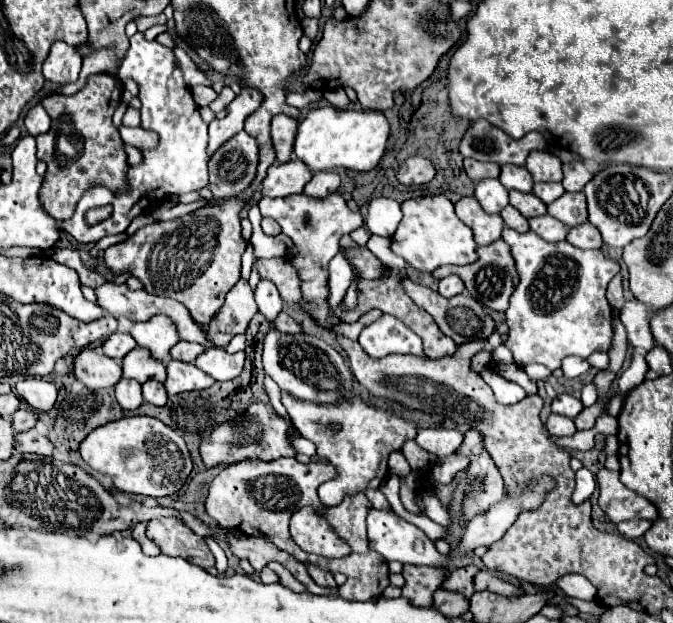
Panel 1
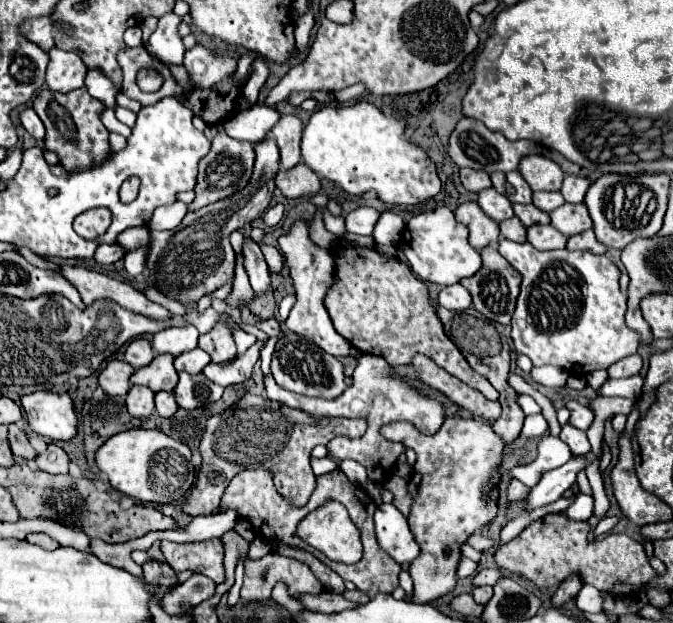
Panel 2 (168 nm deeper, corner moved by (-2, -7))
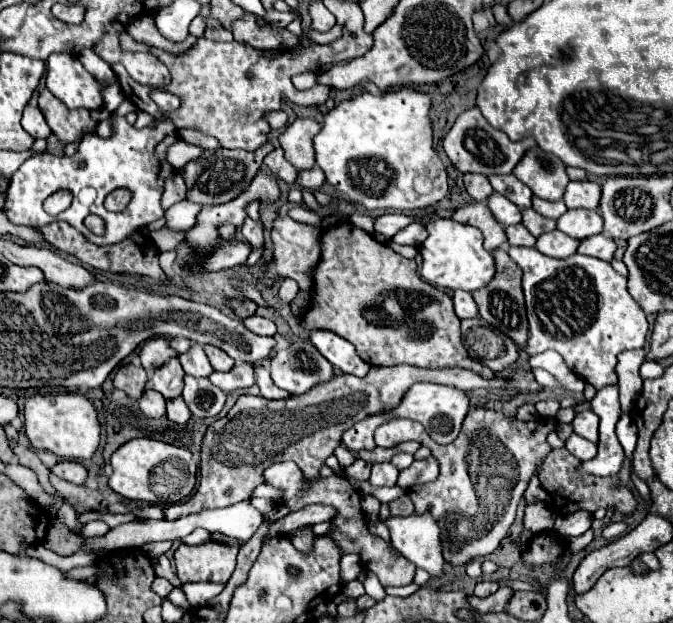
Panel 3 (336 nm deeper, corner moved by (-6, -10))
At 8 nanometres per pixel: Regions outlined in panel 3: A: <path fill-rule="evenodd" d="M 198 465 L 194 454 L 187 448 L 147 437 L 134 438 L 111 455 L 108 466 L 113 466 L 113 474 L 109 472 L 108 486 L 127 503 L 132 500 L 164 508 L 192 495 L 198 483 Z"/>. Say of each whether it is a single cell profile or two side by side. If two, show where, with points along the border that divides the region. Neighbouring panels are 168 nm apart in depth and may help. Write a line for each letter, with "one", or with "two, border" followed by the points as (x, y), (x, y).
A: one

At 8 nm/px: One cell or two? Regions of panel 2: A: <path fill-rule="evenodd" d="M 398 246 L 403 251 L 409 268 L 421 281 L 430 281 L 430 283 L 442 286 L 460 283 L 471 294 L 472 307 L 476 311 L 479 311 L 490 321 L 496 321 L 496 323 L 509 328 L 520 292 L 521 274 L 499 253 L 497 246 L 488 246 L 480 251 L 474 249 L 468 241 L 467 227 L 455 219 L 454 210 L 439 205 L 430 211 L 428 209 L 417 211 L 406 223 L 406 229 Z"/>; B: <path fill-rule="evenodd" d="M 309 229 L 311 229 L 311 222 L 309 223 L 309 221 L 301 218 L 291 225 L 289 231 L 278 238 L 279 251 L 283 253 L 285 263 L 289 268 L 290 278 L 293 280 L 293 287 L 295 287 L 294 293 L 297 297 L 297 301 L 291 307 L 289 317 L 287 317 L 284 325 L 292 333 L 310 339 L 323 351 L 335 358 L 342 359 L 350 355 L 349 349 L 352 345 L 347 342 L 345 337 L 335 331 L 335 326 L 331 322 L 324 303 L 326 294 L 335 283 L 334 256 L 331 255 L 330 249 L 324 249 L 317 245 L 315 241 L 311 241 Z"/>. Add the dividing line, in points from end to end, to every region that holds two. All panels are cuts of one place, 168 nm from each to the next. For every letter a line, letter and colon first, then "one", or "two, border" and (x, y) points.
A: two, border (480, 251), (481, 263), (479, 268), (473, 274), (464, 277), (460, 282)
B: one

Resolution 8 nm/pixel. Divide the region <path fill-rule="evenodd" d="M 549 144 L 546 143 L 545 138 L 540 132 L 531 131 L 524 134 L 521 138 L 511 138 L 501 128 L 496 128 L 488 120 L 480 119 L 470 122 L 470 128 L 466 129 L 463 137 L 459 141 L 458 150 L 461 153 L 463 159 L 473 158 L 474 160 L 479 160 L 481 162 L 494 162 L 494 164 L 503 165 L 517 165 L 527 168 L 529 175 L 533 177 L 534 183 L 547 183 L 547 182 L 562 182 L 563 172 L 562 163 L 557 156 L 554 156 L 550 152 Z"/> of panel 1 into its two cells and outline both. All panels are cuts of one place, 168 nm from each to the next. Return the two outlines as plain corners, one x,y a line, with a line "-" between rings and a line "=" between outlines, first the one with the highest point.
484,119
470,122
470,128
466,129
458,145
463,159
494,162
499,166
523,166
529,152
546,151
548,148
549,144
540,132
531,131
521,138
511,138
=
549,149
532,150
526,158
525,168
533,177
534,183
562,182
562,163

